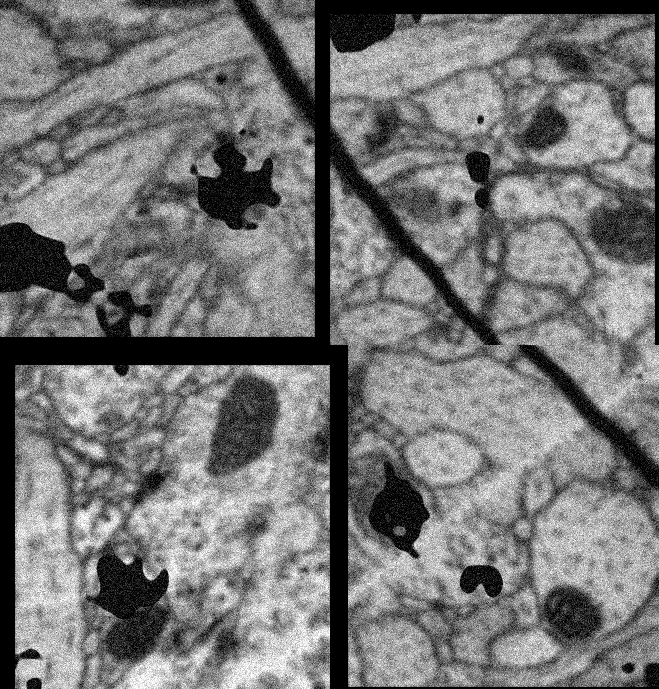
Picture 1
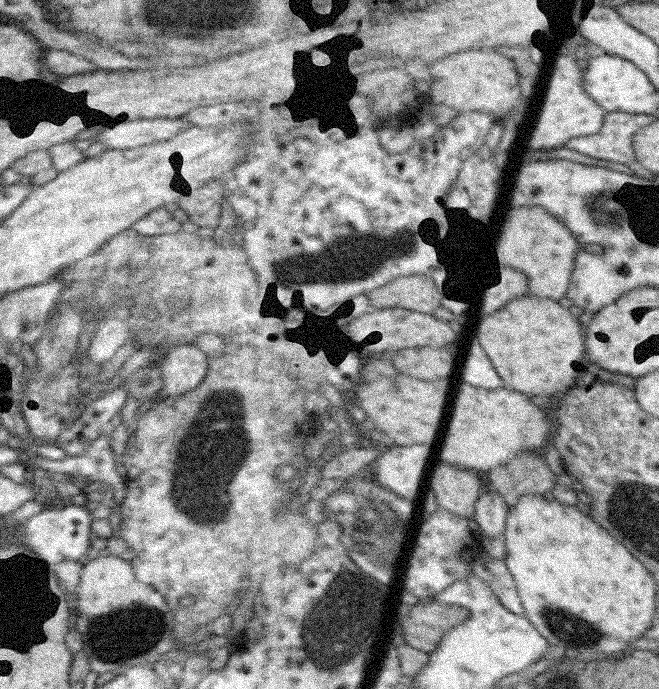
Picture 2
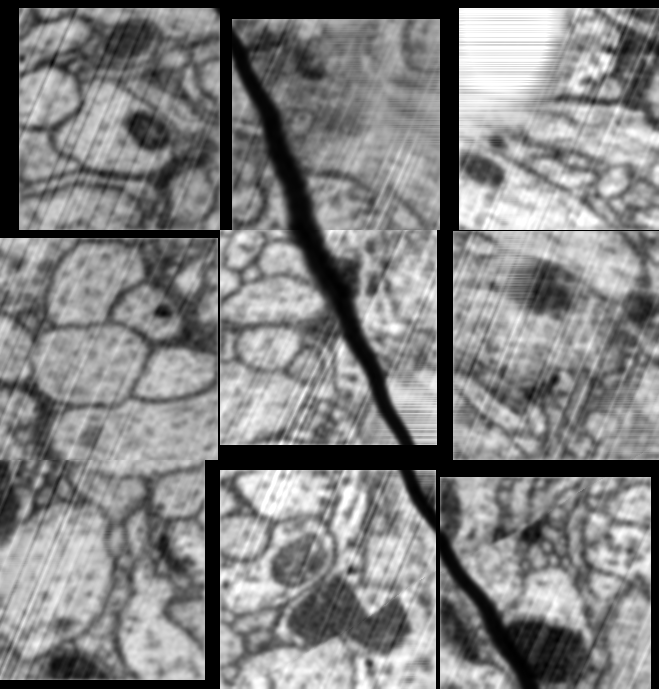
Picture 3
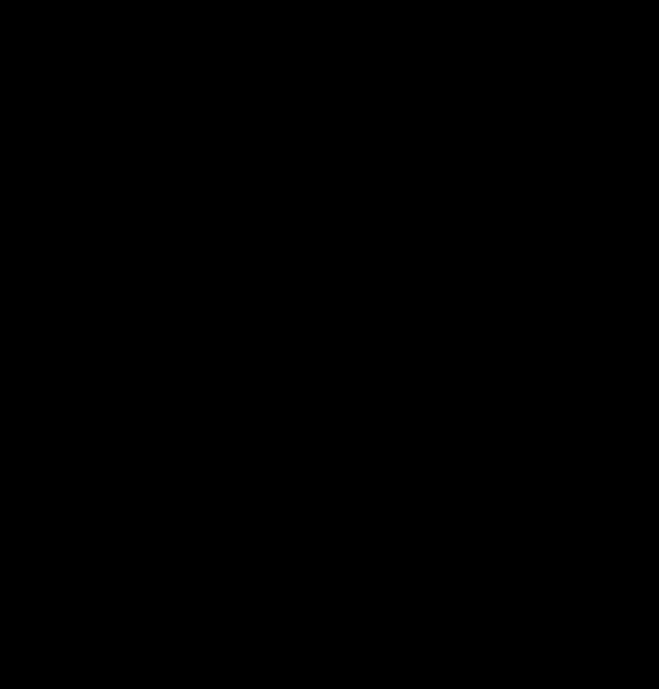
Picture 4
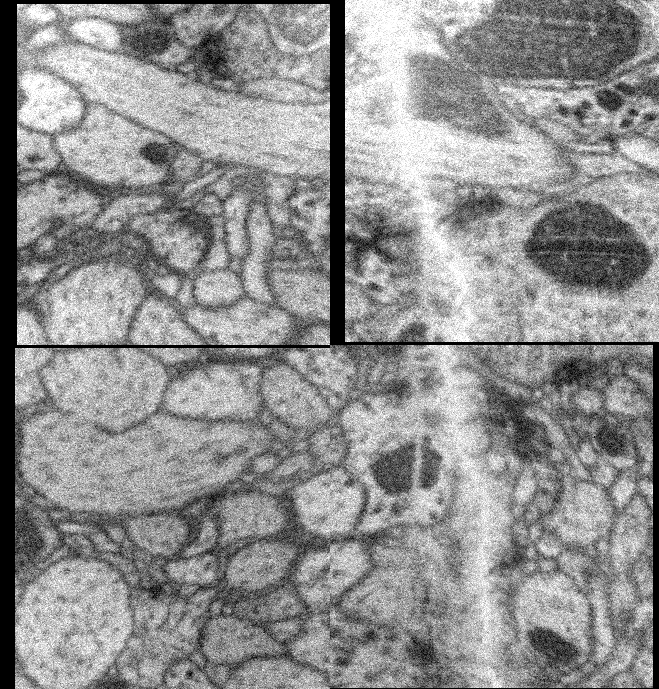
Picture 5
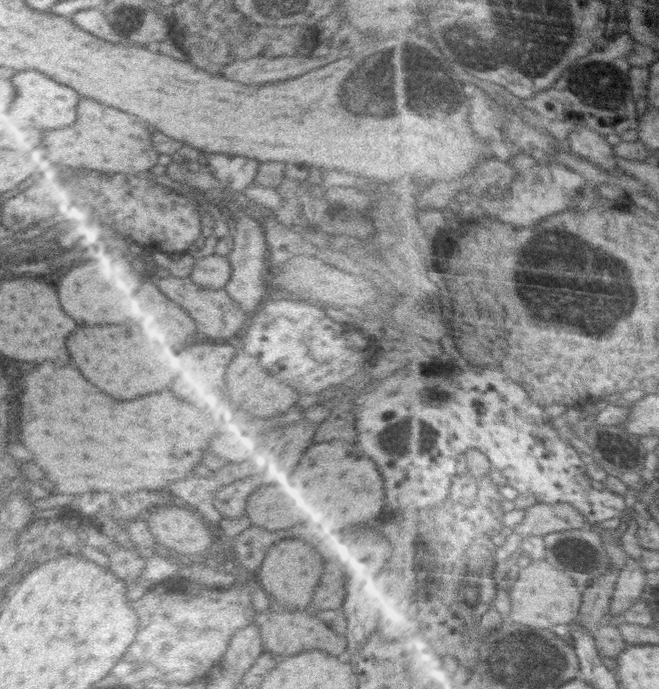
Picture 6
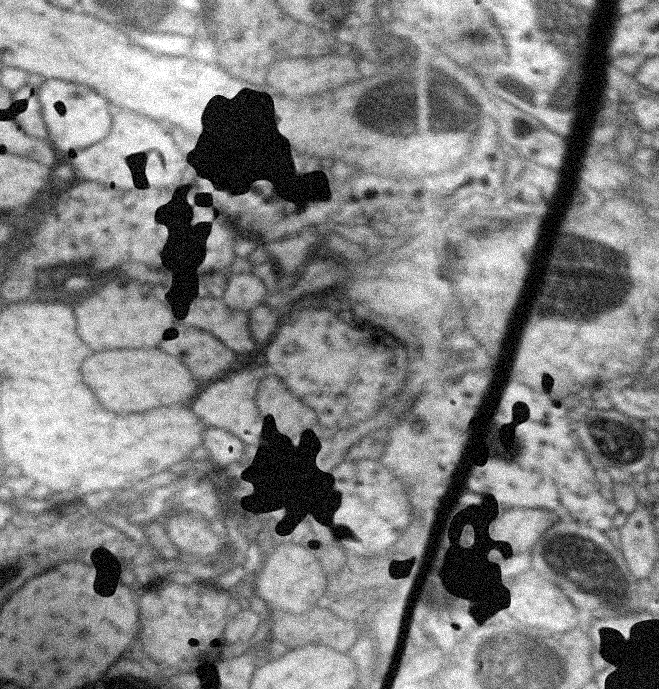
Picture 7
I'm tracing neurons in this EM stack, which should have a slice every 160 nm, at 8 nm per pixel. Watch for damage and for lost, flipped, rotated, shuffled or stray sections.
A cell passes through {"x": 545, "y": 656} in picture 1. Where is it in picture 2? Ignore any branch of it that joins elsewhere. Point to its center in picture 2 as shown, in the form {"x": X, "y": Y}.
{"x": 497, "y": 641}

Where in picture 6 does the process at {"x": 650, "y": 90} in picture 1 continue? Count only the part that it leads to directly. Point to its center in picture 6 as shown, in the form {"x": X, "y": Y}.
{"x": 43, "y": 104}

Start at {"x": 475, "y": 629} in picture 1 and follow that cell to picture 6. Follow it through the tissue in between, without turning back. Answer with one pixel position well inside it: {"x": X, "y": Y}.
{"x": 283, "y": 633}

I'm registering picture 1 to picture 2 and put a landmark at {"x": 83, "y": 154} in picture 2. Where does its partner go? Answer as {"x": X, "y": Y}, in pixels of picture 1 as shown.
{"x": 75, "y": 142}

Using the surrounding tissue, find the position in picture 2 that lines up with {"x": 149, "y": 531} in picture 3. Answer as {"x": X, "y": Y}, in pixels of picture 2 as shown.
{"x": 475, "y": 530}

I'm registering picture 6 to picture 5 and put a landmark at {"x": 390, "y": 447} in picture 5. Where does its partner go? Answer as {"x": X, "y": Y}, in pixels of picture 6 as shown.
{"x": 386, "y": 421}

